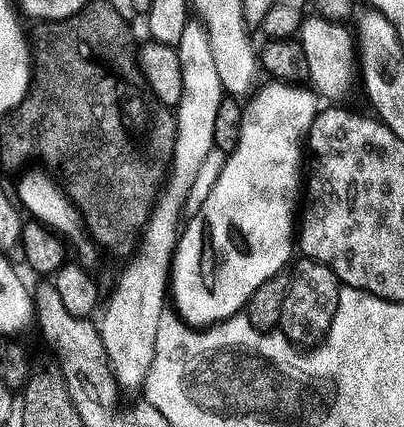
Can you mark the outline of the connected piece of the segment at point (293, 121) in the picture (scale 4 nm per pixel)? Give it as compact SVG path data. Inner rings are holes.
M278 81L268 83L263 92L259 91L250 100L251 107L249 103L237 149L226 156L227 164L216 177L199 216L182 228L179 245L175 249L169 295L173 303L175 299L180 317L191 329L213 327L240 314L261 285L275 275L284 274L286 267L283 266L292 262L291 250L294 252L297 247L297 208L301 203L301 180L305 175L305 140L320 113L321 99L314 90L303 85Z

